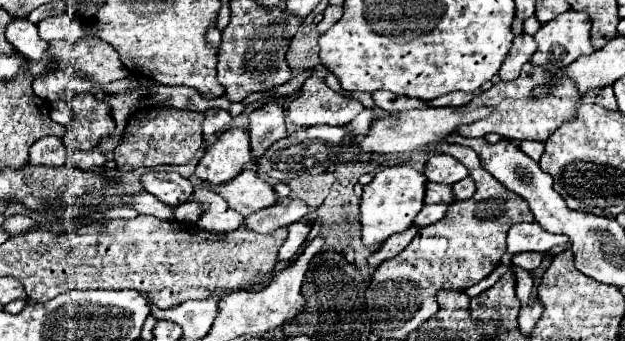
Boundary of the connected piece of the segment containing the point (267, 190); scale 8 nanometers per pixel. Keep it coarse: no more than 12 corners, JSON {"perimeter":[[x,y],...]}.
{"perimeter":[[254,168],[226,186],[210,186],[242,216],[278,202]]}

